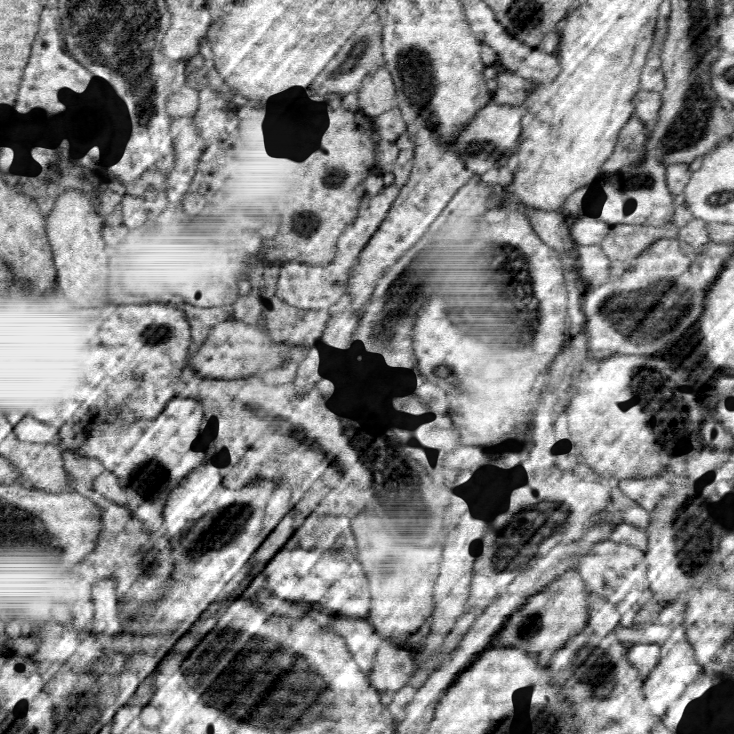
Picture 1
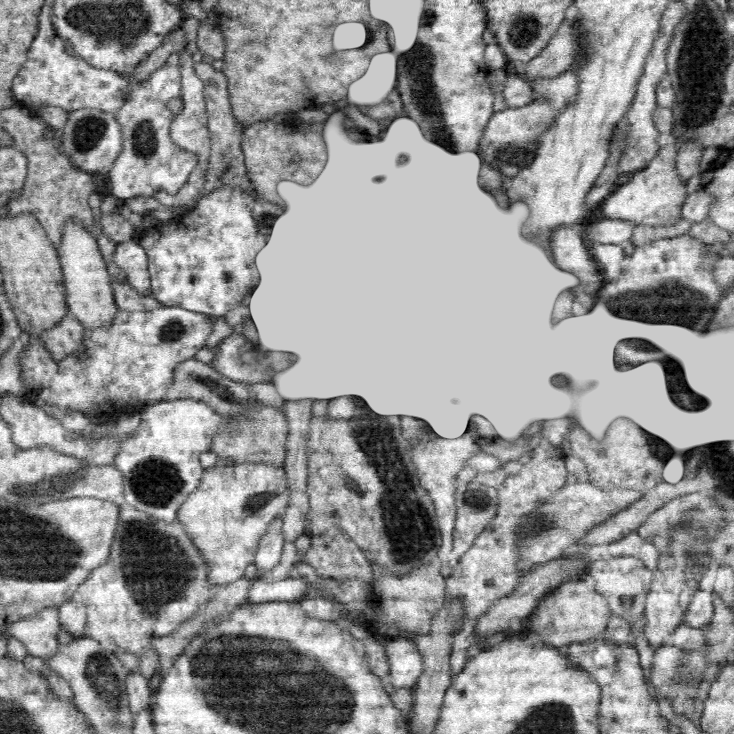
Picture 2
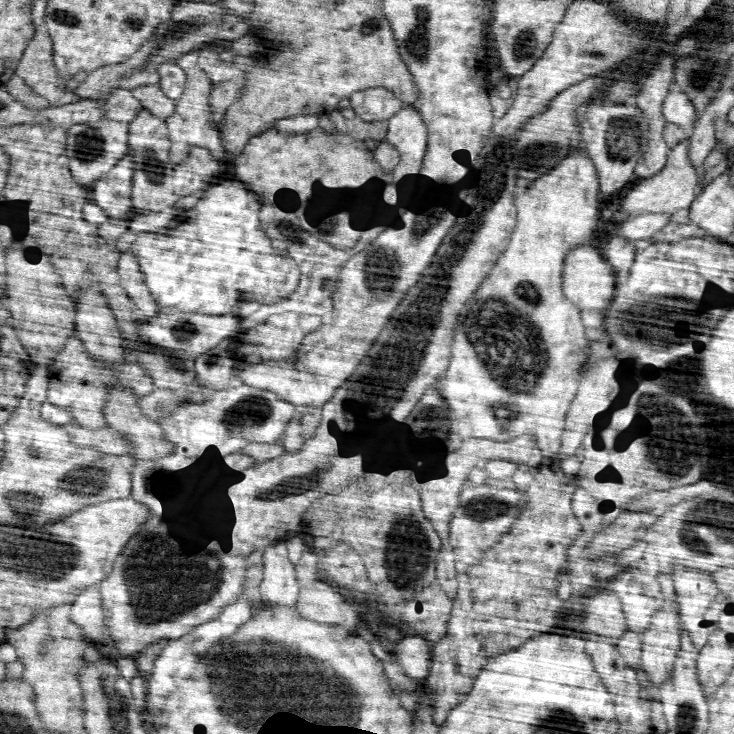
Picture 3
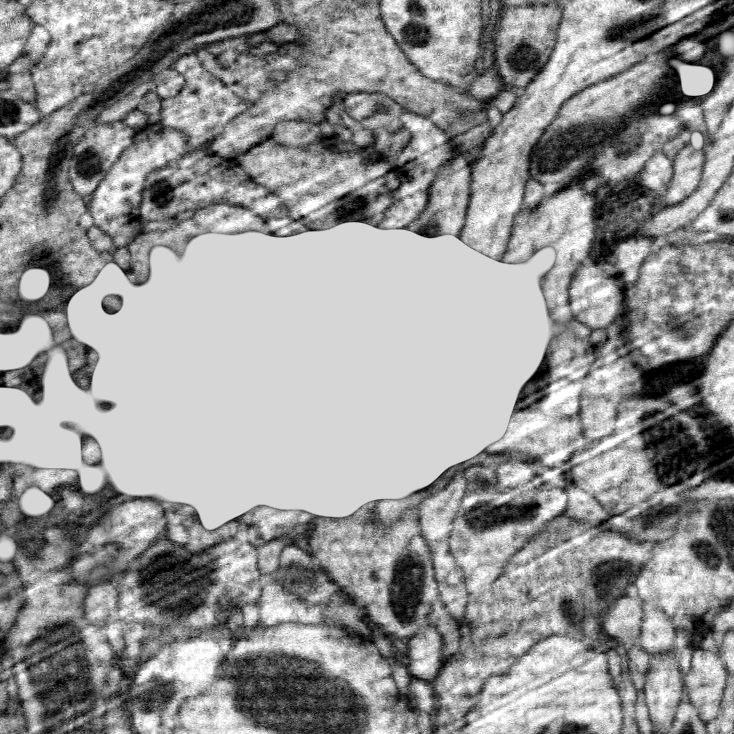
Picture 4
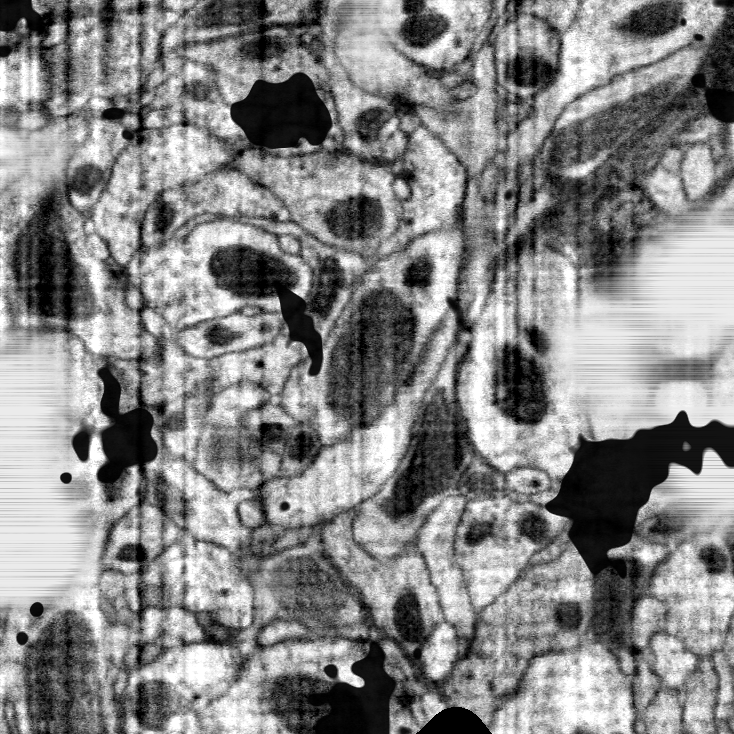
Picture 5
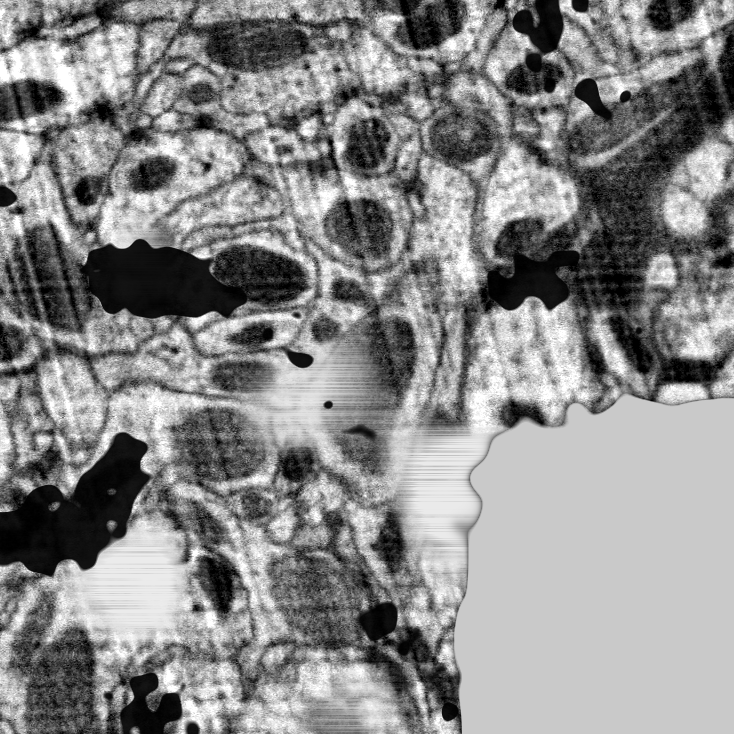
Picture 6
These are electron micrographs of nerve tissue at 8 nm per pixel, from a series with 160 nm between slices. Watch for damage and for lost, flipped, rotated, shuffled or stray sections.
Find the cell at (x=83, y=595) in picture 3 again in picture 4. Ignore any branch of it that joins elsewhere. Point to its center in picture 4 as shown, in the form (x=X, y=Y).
(x=101, y=598)

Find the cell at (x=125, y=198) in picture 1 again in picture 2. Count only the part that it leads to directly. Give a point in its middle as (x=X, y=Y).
(x=227, y=168)

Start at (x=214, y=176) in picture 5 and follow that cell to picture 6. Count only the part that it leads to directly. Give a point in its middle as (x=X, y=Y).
(x=243, y=200)

